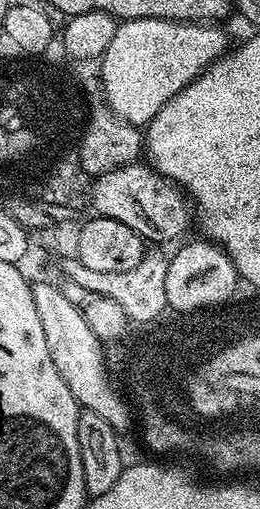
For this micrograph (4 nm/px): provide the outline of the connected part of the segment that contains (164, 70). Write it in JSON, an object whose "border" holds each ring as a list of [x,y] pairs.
{"border":[[[130,19],[117,24],[114,39],[110,39],[110,47],[106,47],[104,56],[99,58],[100,81],[104,84],[103,100],[107,101],[112,114],[121,117],[126,123],[137,127],[147,126],[154,120],[158,111],[170,103],[174,95],[178,95],[192,81],[196,80],[204,70],[210,68],[229,52],[228,37],[216,23],[197,23],[195,21],[167,21],[166,19]]]}

